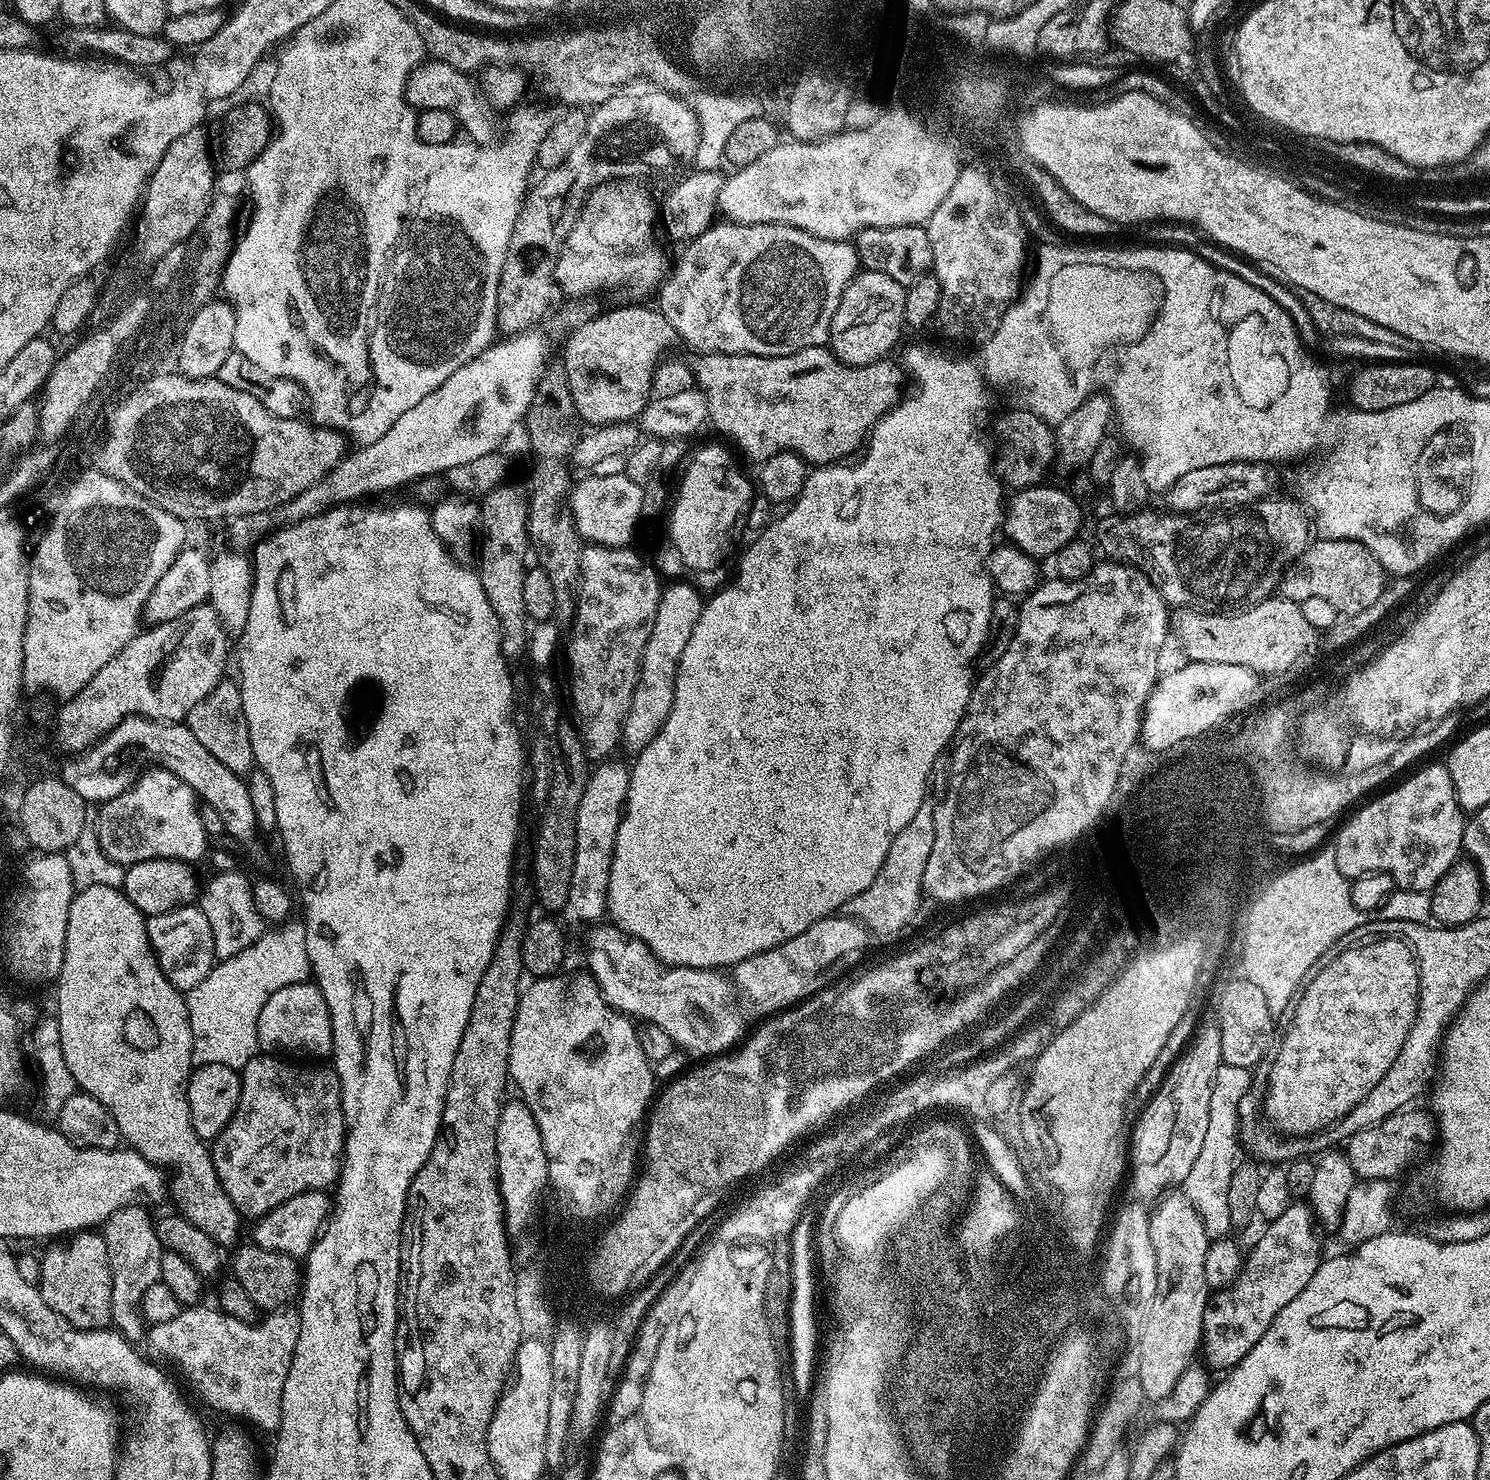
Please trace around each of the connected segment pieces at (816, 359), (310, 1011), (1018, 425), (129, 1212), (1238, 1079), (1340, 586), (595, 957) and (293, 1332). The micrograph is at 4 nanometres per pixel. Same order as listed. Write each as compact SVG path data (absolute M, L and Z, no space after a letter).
M821 346L818 348L803 348L794 354L785 356L731 356L725 352L706 352L699 357L700 361L695 361L694 371L699 391L704 393L708 403L708 420L722 435L725 441L731 442L737 449L741 448L750 459L755 462L763 462L770 459L779 452L792 452L795 456L801 456L812 466L823 466L825 464L835 464L843 461L856 447L863 445L869 439L872 428L883 418L890 409L896 407L902 399L900 391L904 388L904 376L906 372L899 363L896 364L892 358L881 358L869 364L846 364L840 360L832 351L831 347Z
M305 982L282 986L278 994L270 994L270 1002L266 1002L266 1006L262 1006L262 1014L258 1014L258 1042L260 1048L268 1054L287 1054L292 1058L331 1057L330 1010L326 1006L326 998L322 998L320 987L315 982Z
M1023 406L996 420L996 448L994 444L994 471L1009 489L1034 488L1056 463L1056 437L1053 425Z
M133 1202L125 1205L124 1208L120 1208L114 1214L110 1214L110 1218L102 1226L102 1235L106 1242L106 1254L110 1254L110 1270L112 1271L112 1324L114 1325L115 1331L119 1332L121 1336L125 1336L130 1341L139 1341L140 1336L143 1337L146 1332L146 1322L140 1315L140 1299L146 1294L146 1290L150 1290L150 1286L160 1283L160 1267L162 1266L162 1258L164 1257L164 1247L160 1245L160 1239L156 1233L156 1226L154 1223L154 1216L151 1216L144 1208L139 1208L139 1203Z
M1220 1064L1218 1072L1215 1074L1214 1086L1211 1088L1210 1121L1205 1141L1197 1161L1191 1167L1190 1174L1186 1176L1180 1186L1182 1195L1191 1202L1191 1206L1202 1218L1210 1240L1223 1239L1231 1231L1227 1195L1230 1190L1230 1178L1233 1177L1233 1170L1237 1163L1236 1156L1240 1150L1237 1139L1240 1099L1248 1092L1251 1078L1252 1074L1249 1068Z
M1316 538L1293 564L1284 569L1278 592L1283 599L1297 602L1306 598L1326 598L1330 606L1336 608L1337 613L1351 614L1358 610L1366 610L1366 606L1378 602L1385 586L1384 567L1361 540Z
M611 922L597 923L589 927L587 932L586 968L610 1007L637 1021L662 1026L677 1049L699 1058L721 1055L741 1039L736 1012L728 1001L730 984L727 979L724 981L720 977L723 975L719 971L665 966L642 941L625 935Z
M216 1306L204 1307L181 1307L180 1313L170 1318L170 1322L151 1325L146 1332L149 1352L147 1355L153 1361L163 1362L165 1365L173 1364L184 1375L184 1380L192 1387L193 1394L206 1407L213 1408L216 1412L225 1412L228 1416L241 1416L242 1419L257 1424L262 1431L275 1433L280 1427L282 1386L286 1386L286 1374L290 1370L294 1346L298 1342L299 1315L268 1314L264 1316L265 1320L263 1317L259 1323L253 1325L228 1316Z

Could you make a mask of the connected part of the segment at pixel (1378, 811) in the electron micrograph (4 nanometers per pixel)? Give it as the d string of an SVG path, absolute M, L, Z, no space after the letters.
M1443 763L1428 764L1418 769L1409 780L1402 781L1397 788L1383 792L1361 803L1351 813L1353 816L1335 829L1334 847L1338 870L1342 870L1342 874L1349 878L1365 876L1371 872L1389 872L1400 888L1431 893L1452 864L1461 859L1464 847L1466 812L1460 807L1451 775Z

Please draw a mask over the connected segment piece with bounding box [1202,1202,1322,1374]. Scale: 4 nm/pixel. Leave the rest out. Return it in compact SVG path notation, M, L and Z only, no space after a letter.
M1307 1203L1289 1204L1286 1211L1270 1221L1260 1241L1247 1249L1235 1282L1209 1295L1202 1318L1202 1360L1204 1356L1203 1363L1209 1369L1217 1368L1224 1374L1242 1362L1254 1350L1258 1338L1270 1330L1270 1322L1274 1322L1278 1310L1306 1290L1306 1282L1314 1278L1322 1259L1316 1232L1311 1207Z

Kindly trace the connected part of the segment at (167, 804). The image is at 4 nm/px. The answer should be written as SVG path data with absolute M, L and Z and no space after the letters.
M158 766L152 771L154 772L148 772L145 776L141 775L132 787L118 794L118 798L105 800L100 805L100 820L96 828L102 850L114 863L123 866L147 860L197 862L196 860L202 859L203 856L205 859L210 848L210 837L203 828L196 793L190 790L190 786L186 786L186 782L182 782L164 768Z

